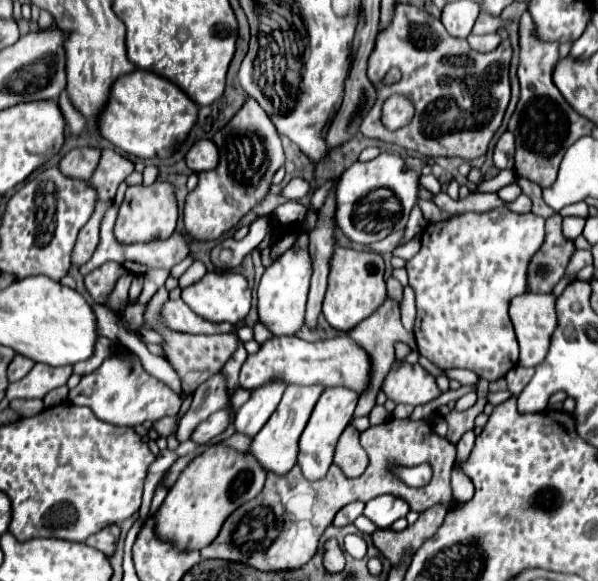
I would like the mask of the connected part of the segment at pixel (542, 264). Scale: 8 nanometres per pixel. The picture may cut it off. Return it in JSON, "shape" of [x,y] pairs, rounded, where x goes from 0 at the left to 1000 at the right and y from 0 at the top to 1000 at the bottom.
{"shape":[[[926,367],[913,377],[913,411],[883,456],[883,501],[920,504],[940,480],[960,418],[940,408],[940,373]]]}

